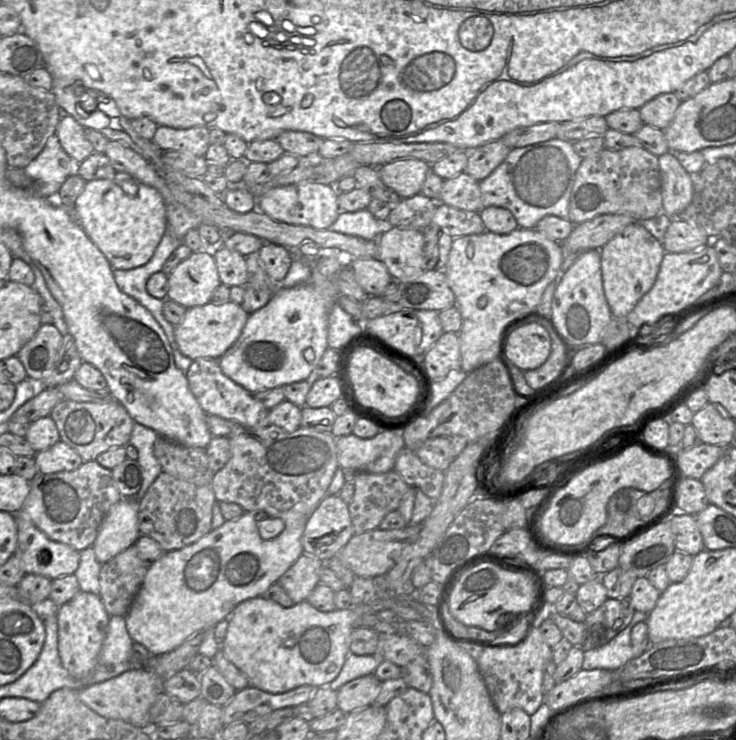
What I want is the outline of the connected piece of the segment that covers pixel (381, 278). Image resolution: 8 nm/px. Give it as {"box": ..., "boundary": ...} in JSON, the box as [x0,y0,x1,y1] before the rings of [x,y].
{"box":[350,258,393,297],"boundary":[[[352,258],[350,268],[369,297],[381,297],[393,278],[378,258]]]}

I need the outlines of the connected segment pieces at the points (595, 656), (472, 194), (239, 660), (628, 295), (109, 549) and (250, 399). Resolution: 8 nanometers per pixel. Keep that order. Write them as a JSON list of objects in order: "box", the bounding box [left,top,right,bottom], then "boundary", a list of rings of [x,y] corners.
[{"box":[582,611,649,670],"boundary":[[[635,611],[629,625],[619,632],[610,642],[584,652],[582,669],[617,670],[634,658],[631,645],[631,631],[634,626],[646,621],[649,613]]]},{"box":[438,171,483,212],"boundary":[[[465,171],[444,180],[438,202],[464,211],[479,212],[483,208],[479,182]]]},{"box":[220,596,382,693],"boundary":[[[256,596],[240,602],[228,618],[228,628],[220,645],[225,657],[247,677],[249,686],[270,693],[283,693],[302,685],[321,687],[334,680],[341,671],[349,651],[350,633],[358,626],[358,619],[367,613],[378,613],[382,604],[374,599],[353,604],[347,609],[322,612],[308,601],[284,607],[276,601]]]},{"box":[600,222,665,318],"boundary":[[[640,222],[625,227],[600,249],[603,290],[613,317],[626,318],[652,288],[665,253],[662,244]]]},{"box":[92,498,141,564],"boundary":[[[130,498],[121,499],[104,517],[92,545],[101,564],[134,545],[141,535],[138,526],[138,502]]]},{"box":[187,358,269,428],"boundary":[[[197,358],[192,361],[187,373],[190,390],[201,408],[208,414],[233,420],[246,428],[263,428],[269,425],[267,409],[252,393],[226,376],[218,359]]]}]

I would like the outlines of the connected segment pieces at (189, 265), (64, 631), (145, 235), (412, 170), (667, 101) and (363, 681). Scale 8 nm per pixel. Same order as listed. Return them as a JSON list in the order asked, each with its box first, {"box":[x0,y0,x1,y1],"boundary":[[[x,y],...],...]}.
[{"box":[167,248,221,309],"boundary":[[[205,248],[191,253],[168,275],[167,298],[189,309],[211,302],[212,294],[221,284],[212,249]]]},{"box":[57,592,110,680],"boundary":[[[79,592],[57,611],[58,652],[63,667],[76,680],[87,677],[95,668],[107,633],[110,615],[99,595]]]},{"box":[70,172,167,270],"boundary":[[[116,172],[111,179],[87,181],[70,211],[113,269],[129,270],[146,264],[167,231],[160,192],[125,172]]]},{"box":[378,158,431,199],"boundary":[[[416,158],[396,159],[378,167],[383,183],[400,198],[406,199],[421,193],[431,165]]]},{"box":[639,93,680,130],"boundary":[[[675,93],[655,97],[639,109],[643,124],[665,130],[672,123],[680,104]]]},{"box":[337,673,382,713],"boundary":[[[374,673],[346,682],[337,690],[337,708],[350,713],[373,704],[381,685],[382,681]]]}]

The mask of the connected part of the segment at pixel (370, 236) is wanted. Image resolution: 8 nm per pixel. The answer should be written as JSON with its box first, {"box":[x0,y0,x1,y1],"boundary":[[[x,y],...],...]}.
{"box":[329,209,380,240],"boundary":[[[367,209],[340,212],[329,230],[365,240],[377,240],[380,235],[380,220],[376,219]]]}

